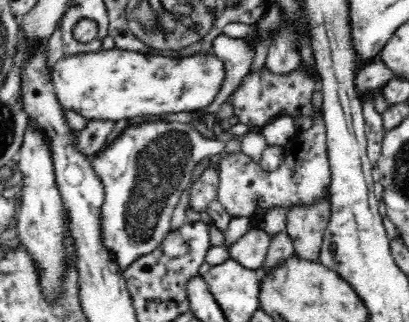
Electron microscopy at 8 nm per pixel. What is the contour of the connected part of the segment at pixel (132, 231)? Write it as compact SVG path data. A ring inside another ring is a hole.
M159 120L128 125L103 151L94 155L90 162L102 185L100 206L100 243L114 257L118 269L124 274L126 268L137 258L156 250L171 231L170 219L184 188L190 184L192 170L208 156L222 154L226 142L221 142L206 133L196 131L192 125L176 120Z

